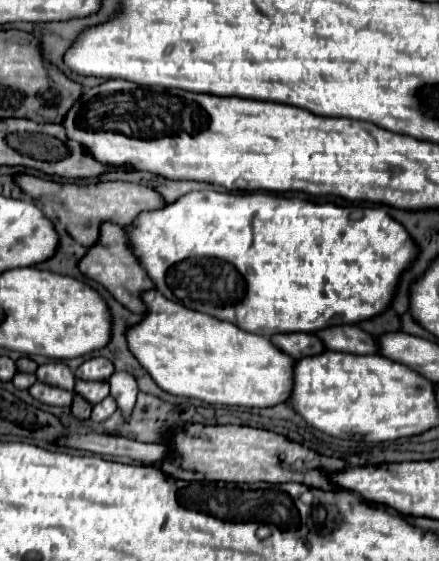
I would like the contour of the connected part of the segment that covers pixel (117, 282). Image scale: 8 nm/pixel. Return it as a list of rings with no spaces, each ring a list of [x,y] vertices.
[[[110,222],[102,224],[98,244],[90,248],[90,252],[80,260],[78,266],[88,278],[106,286],[110,290],[110,294],[120,304],[124,304],[128,310],[132,310],[136,314],[146,314],[146,304],[142,302],[142,290],[152,290],[154,282],[150,282],[150,276],[146,274],[146,270],[142,270],[142,264],[134,256],[128,236],[126,236],[126,230],[122,226],[110,224]]]

